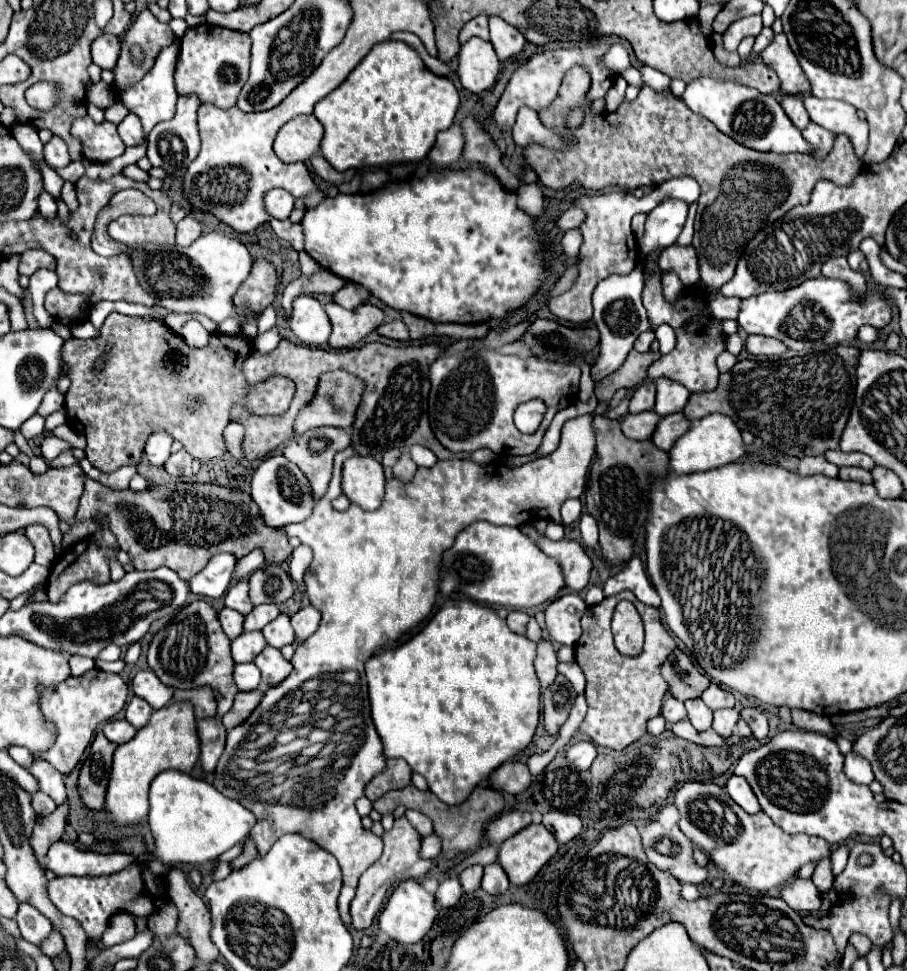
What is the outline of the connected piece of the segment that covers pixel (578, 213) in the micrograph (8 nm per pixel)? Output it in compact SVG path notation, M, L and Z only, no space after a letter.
M569 208L567 212L563 212L559 218L557 218L557 228L559 232L567 232L571 228L577 228L577 224L583 222L583 210L579 208Z

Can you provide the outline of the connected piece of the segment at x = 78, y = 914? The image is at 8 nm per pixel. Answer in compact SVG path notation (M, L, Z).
M145 862L129 864L129 868L123 868L121 872L107 876L53 878L49 880L47 892L49 892L49 900L57 906L57 910L65 916L75 918L91 940L101 940L103 932L111 924L111 918L119 912L149 918L167 904L167 888L163 884L163 878L157 876Z

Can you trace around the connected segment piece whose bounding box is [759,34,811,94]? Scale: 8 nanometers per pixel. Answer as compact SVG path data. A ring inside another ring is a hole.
M777 34L775 40L759 54L765 64L769 64L781 82L781 92L785 94L807 94L811 90L809 80L805 78L793 50L787 44L785 34Z

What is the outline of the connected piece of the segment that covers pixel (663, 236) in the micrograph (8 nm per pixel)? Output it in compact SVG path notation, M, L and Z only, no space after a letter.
M665 198L661 200L649 214L645 222L645 234L639 240L639 252L643 256L663 250L675 244L677 236L687 218L687 204L683 200Z

